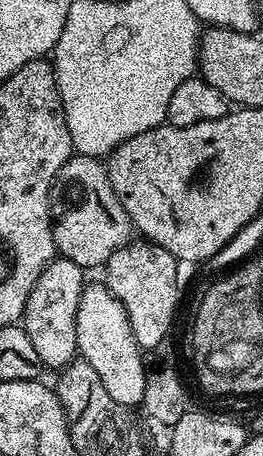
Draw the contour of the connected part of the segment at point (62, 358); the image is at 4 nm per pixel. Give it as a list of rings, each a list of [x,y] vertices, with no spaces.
[[[58,255],[44,267],[40,279],[36,279],[36,287],[32,287],[32,295],[28,295],[20,324],[26,330],[28,339],[32,339],[32,348],[36,350],[36,355],[40,355],[47,370],[61,371],[75,360],[78,352],[76,309],[80,307],[80,295],[84,288],[82,277],[84,270],[79,265]]]

